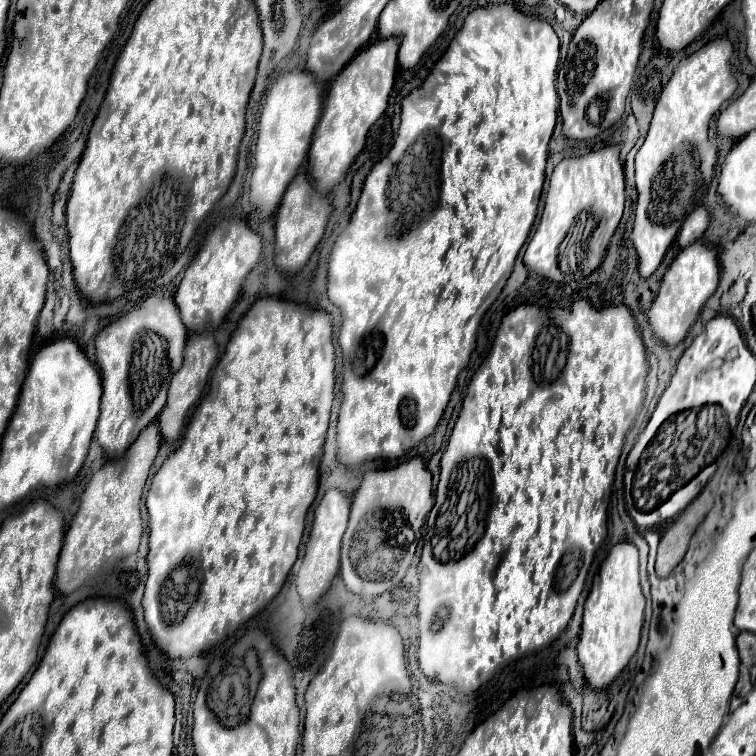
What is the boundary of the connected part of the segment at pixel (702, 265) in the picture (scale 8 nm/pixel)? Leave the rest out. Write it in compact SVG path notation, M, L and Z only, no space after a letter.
M702 240L690 244L688 248L684 248L674 262L670 264L670 268L666 270L658 296L654 298L652 306L646 310L646 318L648 324L652 328L652 332L668 346L674 348L676 344L680 344L690 326L696 322L704 302L714 294L716 286L720 280L720 262L718 262L718 250L710 244L704 244Z

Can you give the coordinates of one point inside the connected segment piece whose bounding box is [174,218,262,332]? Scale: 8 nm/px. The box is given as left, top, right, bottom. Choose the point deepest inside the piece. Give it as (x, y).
(211, 285)

